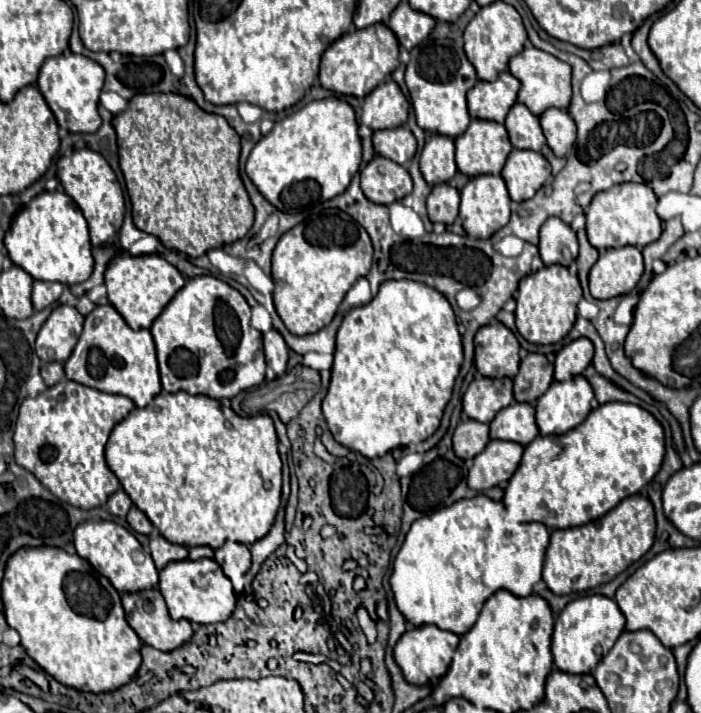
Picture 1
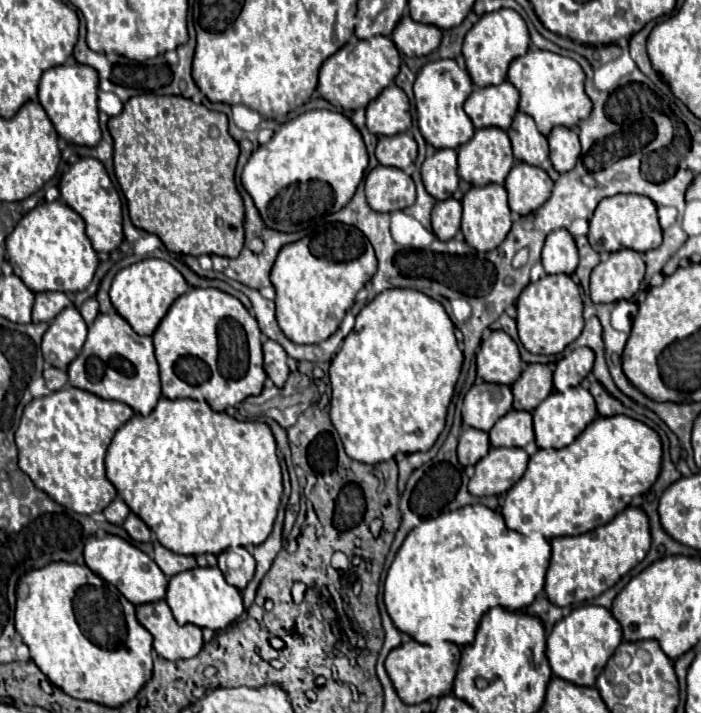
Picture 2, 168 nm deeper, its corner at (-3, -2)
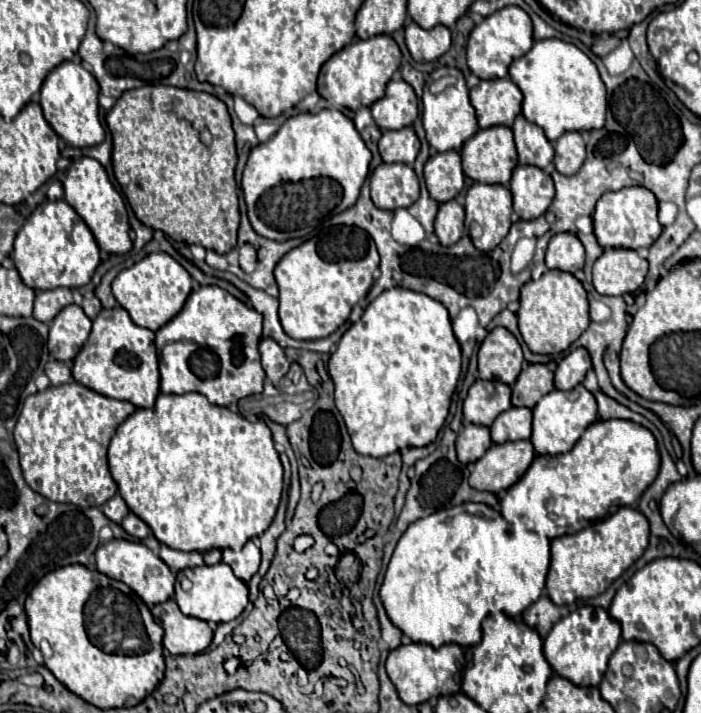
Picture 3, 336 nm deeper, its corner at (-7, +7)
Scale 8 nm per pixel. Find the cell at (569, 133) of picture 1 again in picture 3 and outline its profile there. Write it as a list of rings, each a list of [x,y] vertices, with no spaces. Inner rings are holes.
[[[570,131],[564,133],[556,143],[556,157],[554,157],[554,165],[562,175],[574,175],[584,159],[586,159],[586,147],[584,147],[584,139],[578,131]]]

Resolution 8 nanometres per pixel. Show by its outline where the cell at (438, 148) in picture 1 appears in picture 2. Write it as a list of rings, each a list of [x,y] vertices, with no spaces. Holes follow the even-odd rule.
[[[440,148],[428,156],[421,166],[421,178],[432,198],[446,200],[458,188],[458,160],[456,150]]]

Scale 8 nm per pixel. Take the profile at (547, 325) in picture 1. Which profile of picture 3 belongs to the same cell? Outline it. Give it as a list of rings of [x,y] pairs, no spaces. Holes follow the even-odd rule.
[[[546,271],[538,281],[528,281],[520,289],[518,327],[532,353],[556,355],[566,351],[588,327],[588,295],[582,283],[564,271]]]

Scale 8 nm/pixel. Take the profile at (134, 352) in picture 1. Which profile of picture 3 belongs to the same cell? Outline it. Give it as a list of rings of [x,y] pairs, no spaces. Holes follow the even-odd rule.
[[[122,307],[102,309],[92,323],[86,345],[74,359],[72,375],[80,385],[100,395],[130,401],[134,407],[152,407],[160,393],[154,331],[136,325]]]

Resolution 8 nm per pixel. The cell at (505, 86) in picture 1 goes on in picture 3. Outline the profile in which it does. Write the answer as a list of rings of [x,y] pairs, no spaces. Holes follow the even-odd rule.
[[[510,79],[480,81],[470,89],[470,103],[482,129],[492,125],[512,125],[522,109],[522,91]]]

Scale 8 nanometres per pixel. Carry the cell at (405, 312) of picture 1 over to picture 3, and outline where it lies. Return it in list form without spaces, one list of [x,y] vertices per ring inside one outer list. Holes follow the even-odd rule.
[[[392,287],[384,293],[380,293],[364,311],[364,315],[360,317],[358,323],[354,323],[338,341],[336,351],[330,355],[328,361],[328,373],[334,381],[334,401],[335,406],[338,407],[340,415],[344,417],[344,423],[348,427],[348,435],[352,439],[354,449],[360,455],[370,455],[370,457],[386,457],[390,453],[396,453],[404,447],[426,447],[428,443],[432,443],[440,431],[440,427],[444,425],[446,417],[448,417],[448,409],[450,409],[450,399],[452,393],[456,389],[458,377],[460,377],[460,345],[452,333],[452,323],[448,317],[448,311],[442,303],[430,299],[424,293],[416,293],[416,291],[408,291],[408,289],[400,289],[400,287]]]

